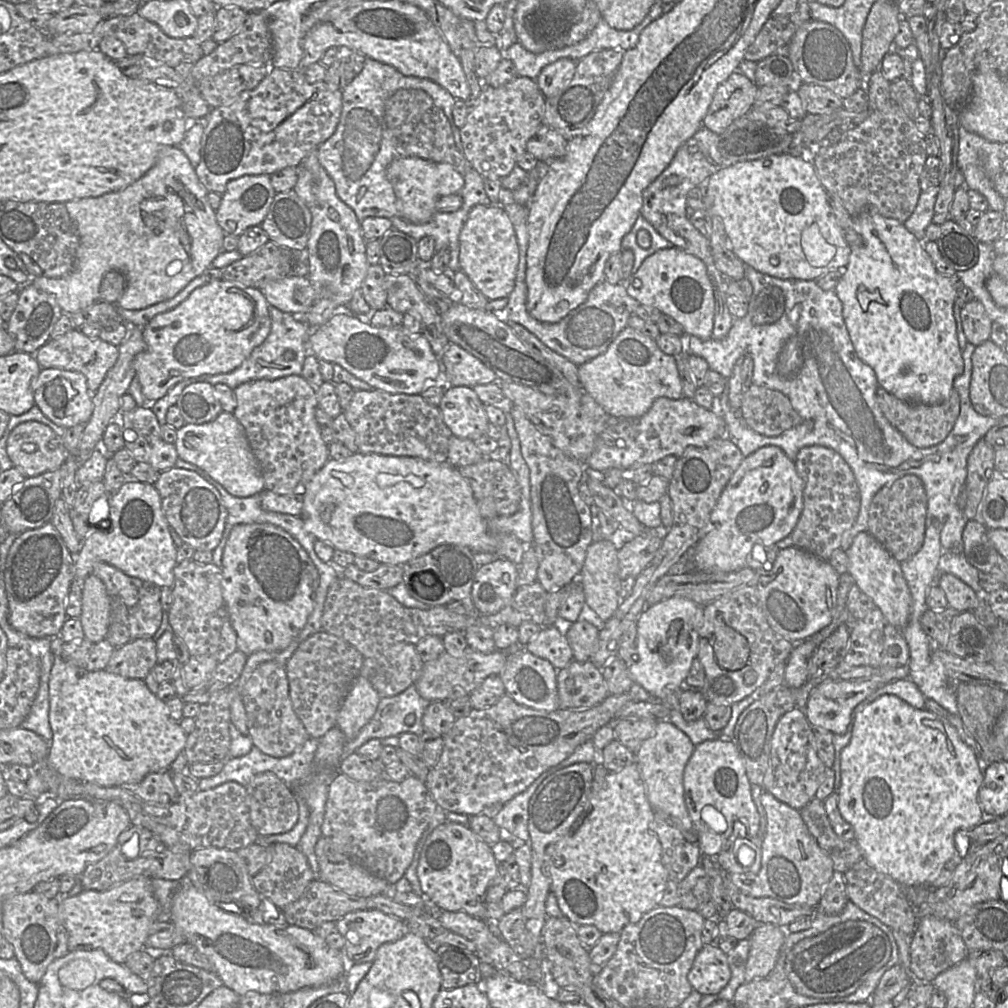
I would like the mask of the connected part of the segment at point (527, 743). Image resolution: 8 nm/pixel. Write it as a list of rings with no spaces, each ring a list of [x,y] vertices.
[[[505,693],[502,698],[493,706],[483,710],[472,709],[467,716],[456,719],[453,725],[442,736],[444,741],[442,755],[438,763],[430,769],[425,780],[425,785],[430,791],[434,801],[439,806],[439,809],[442,809],[446,812],[465,814],[467,816],[486,815],[490,818],[493,818],[500,812],[505,804],[507,804],[519,793],[525,791],[542,773],[567,759],[571,754],[573,754],[578,746],[587,741],[592,741],[593,736],[601,727],[608,724],[612,725],[612,723],[615,721],[617,713],[625,705],[632,701],[633,700],[629,693],[623,693],[620,695],[609,694],[601,703],[587,709],[558,709],[556,711],[547,712],[544,710],[536,710],[520,705]]]

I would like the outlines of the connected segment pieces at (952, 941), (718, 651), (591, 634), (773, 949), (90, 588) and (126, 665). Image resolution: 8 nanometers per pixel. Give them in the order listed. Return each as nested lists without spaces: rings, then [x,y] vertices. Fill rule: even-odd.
[[[935,916],[920,917],[910,944],[912,979],[933,983],[938,974],[961,963],[968,954],[961,933],[952,922]]]
[[[717,616],[715,642],[713,645],[717,663],[729,671],[742,669],[749,659],[750,647],[747,639],[729,625],[723,623],[723,618]]]
[[[582,619],[564,625],[567,625],[564,632],[572,649],[573,660],[577,662],[590,661],[598,642],[599,629]]]
[[[759,923],[750,936],[745,982],[767,978],[773,970],[787,935],[785,928]]]
[[[89,574],[82,586],[82,612],[80,621],[84,638],[96,644],[106,635],[110,625],[111,603],[100,578]]]
[[[139,638],[116,648],[105,670],[128,679],[142,679],[157,664],[156,641]]]

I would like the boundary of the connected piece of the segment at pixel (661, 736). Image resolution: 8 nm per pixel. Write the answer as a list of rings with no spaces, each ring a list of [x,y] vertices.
[[[662,720],[658,721],[653,735],[645,740],[635,753],[635,763],[650,805],[654,811],[668,815],[680,830],[694,830],[685,804],[683,785],[684,770],[694,748],[695,745],[682,730],[669,720]]]

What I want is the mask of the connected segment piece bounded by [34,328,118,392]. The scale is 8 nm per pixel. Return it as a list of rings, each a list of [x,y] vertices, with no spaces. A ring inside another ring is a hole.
[[[72,328],[61,337],[47,341],[35,352],[34,357],[42,369],[59,368],[83,374],[86,377],[88,388],[95,392],[116,362],[118,347],[103,341],[100,337],[89,338],[79,329]]]

